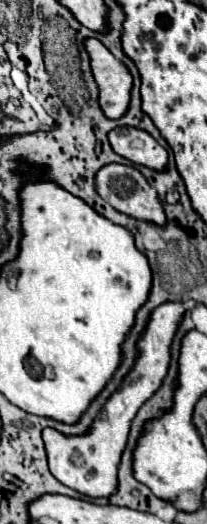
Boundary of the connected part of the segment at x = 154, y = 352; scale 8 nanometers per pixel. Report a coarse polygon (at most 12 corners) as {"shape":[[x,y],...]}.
{"shape":[[183,302],[153,310],[139,358],[87,436],[45,428],[49,470],[91,498],[117,492],[131,420],[161,388]]}

